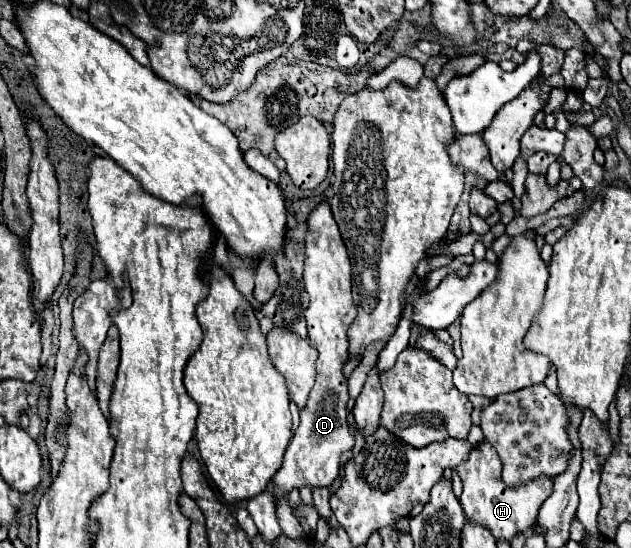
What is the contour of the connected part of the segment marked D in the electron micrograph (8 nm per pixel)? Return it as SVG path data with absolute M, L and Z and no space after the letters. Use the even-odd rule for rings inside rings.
M329 198L319 202L307 220L307 254L305 254L305 268L303 268L303 284L309 294L309 308L305 312L309 340L313 348L319 352L317 358L317 382L309 394L305 408L301 410L301 424L295 430L283 466L275 472L273 484L269 490L277 496L277 488L289 492L291 488L299 488L303 484L309 486L331 486L331 482L339 474L339 460L343 452L349 452L355 444L349 426L345 422L345 406L349 400L347 394L347 380L341 372L343 364L347 362L347 330L357 316L355 302L351 298L351 262L345 242L341 238L339 226L331 214Z

